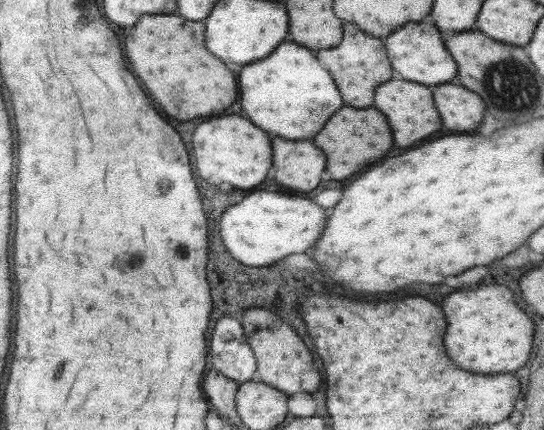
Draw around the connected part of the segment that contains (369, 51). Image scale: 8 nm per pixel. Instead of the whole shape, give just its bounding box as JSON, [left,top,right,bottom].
[318,22,392,108]

